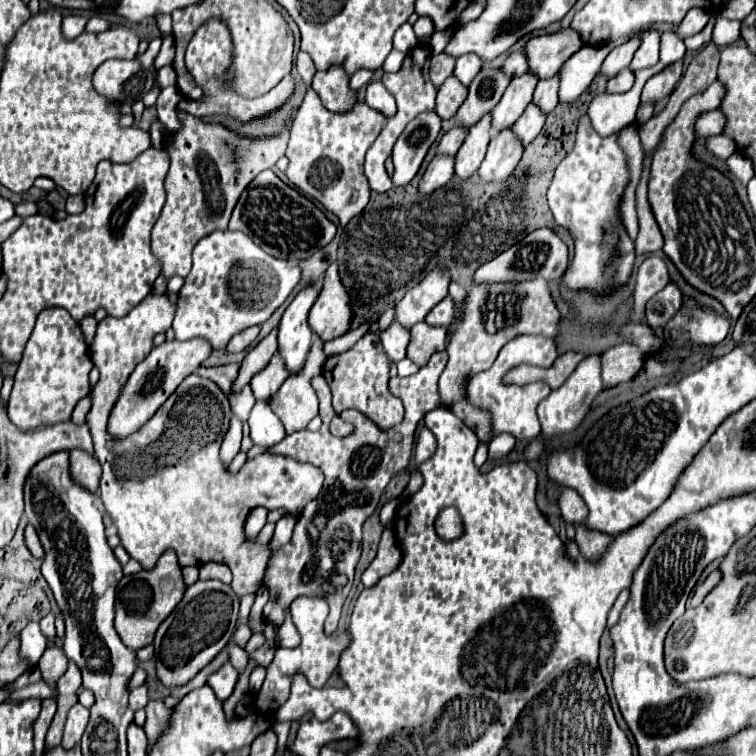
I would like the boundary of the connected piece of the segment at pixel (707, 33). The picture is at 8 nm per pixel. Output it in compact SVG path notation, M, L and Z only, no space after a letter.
M711 14L707 26L695 36L684 40L687 51L696 51L711 41L713 26L715 24L716 14Z

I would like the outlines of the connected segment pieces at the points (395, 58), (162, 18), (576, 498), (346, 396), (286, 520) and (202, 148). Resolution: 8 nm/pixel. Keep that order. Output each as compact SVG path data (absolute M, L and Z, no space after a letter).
M391 50L389 56L387 56L385 62L383 62L383 70L385 70L385 72L399 72L401 66L403 66L403 58L405 58L403 52Z
M157 14L155 22L157 22L157 28L159 28L159 32L161 32L163 38L172 33L172 18L169 14Z
M564 488L561 492L559 507L565 522L566 537L568 540L575 540L575 529L572 523L578 519L585 519L588 508L581 496L571 488Z
M377 334L365 336L365 340L359 340L347 352L327 358L323 364L323 376L333 392L333 408L337 412L355 408L369 416L379 428L393 428L399 424L399 420L403 420L403 404L389 392L389 364L391 360L383 352Z
M283 516L279 522L277 522L277 528L275 528L275 534L271 538L271 552L279 550L285 542L289 542L291 538L291 532L293 532L293 526L295 526L295 518L293 516Z
M179 112L179 120L181 120L183 128L177 134L171 134L167 138L167 144L165 144L165 150L171 156L171 168L169 168L167 178L165 178L167 202L165 202L165 208L163 208L163 212L161 212L157 224L153 226L153 232L151 232L151 250L161 260L161 264L163 264L161 274L165 278L171 278L175 274L181 278L187 276L187 272L191 270L191 252L193 252L195 244L203 236L207 236L207 232L215 232L215 228L227 228L229 216L231 216L241 192L247 188L247 184L259 172L273 168L275 162L285 154L287 134L289 134L285 130L277 138L249 142L247 138L239 138L219 124L207 124L201 118L187 116L183 112Z

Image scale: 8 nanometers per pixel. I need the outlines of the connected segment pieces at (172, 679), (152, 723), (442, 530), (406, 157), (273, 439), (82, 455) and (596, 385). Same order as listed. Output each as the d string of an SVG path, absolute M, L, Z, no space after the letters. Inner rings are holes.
M199 580L189 586L177 608L155 634L157 676L165 686L183 686L203 670L231 640L237 626L239 598L219 580Z
M149 702L147 708L147 722L145 722L145 732L147 732L147 754L151 752L153 744L159 740L163 734L163 728L167 728L169 718L171 718L171 708L167 708L163 702Z
M445 508L435 520L435 532L441 540L457 540L463 536L463 520L455 508Z
M423 112L405 126L391 154L395 166L391 180L395 186L405 186L415 178L439 132L441 118L435 112Z
M255 402L249 416L249 426L253 444L257 446L273 446L285 438L285 428L267 402Z
M75 448L71 450L71 476L87 490L97 492L99 478L101 478L101 464L89 452Z
M591 354L589 358L585 358L577 370L569 376L569 380L559 388L553 390L539 406L537 406L537 416L541 422L541 434L545 438L555 438L555 436L563 436L573 432L583 418L587 416L593 400L597 398L597 394L603 390L601 378L601 357L597 354Z

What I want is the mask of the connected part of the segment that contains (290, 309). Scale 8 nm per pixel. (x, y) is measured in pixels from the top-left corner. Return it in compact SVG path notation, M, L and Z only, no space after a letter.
M305 286L293 302L287 306L279 322L279 354L283 356L291 372L299 372L311 348L311 328L307 324L307 314L319 296L319 286Z

